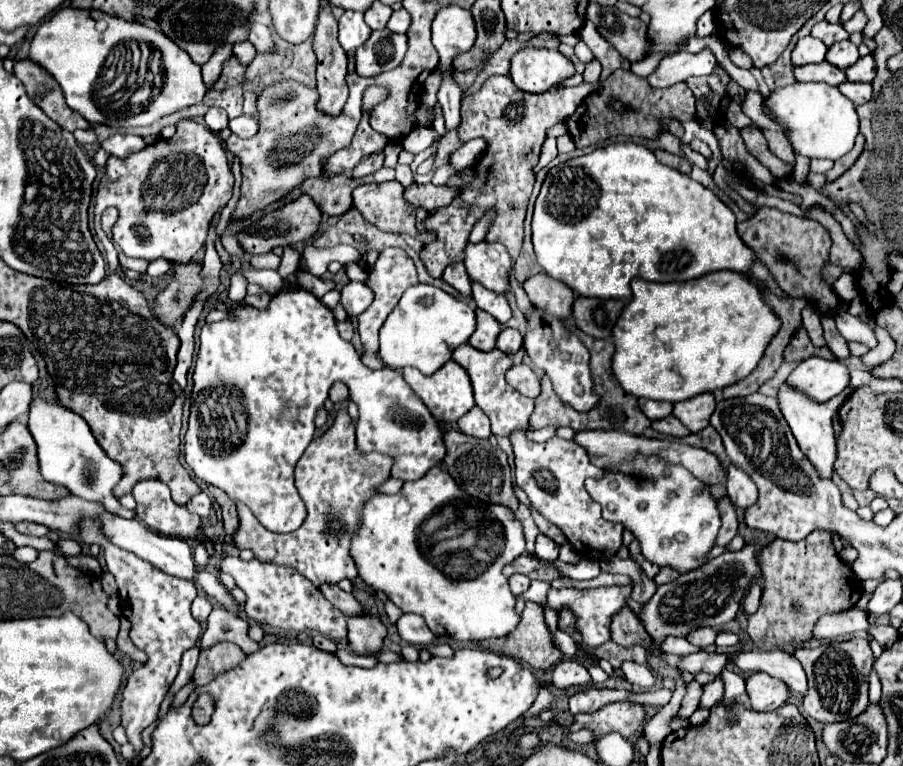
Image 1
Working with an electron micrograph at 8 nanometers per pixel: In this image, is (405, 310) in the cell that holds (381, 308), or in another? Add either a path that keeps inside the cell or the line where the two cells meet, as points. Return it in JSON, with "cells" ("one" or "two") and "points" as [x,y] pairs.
{"cells":"two","points":[[386,367],[378,355],[381,326],[384,326],[389,314],[395,309],[403,294],[411,286],[416,286],[420,283]]}

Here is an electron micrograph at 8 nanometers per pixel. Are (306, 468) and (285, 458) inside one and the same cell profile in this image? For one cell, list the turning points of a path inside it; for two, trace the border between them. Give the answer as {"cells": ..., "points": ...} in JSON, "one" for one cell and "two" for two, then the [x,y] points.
{"cells":"two","points":[[303,523],[307,519],[307,509],[295,486],[294,471],[299,458],[301,458],[303,452],[305,452],[307,446],[309,446],[314,438]]}

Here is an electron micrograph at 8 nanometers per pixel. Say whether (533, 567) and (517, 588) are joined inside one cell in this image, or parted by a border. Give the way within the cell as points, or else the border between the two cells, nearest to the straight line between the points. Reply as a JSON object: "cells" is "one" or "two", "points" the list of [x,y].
{"cells":"two","points":[[508,577],[511,577],[513,574],[519,573],[528,576],[531,580]]}

